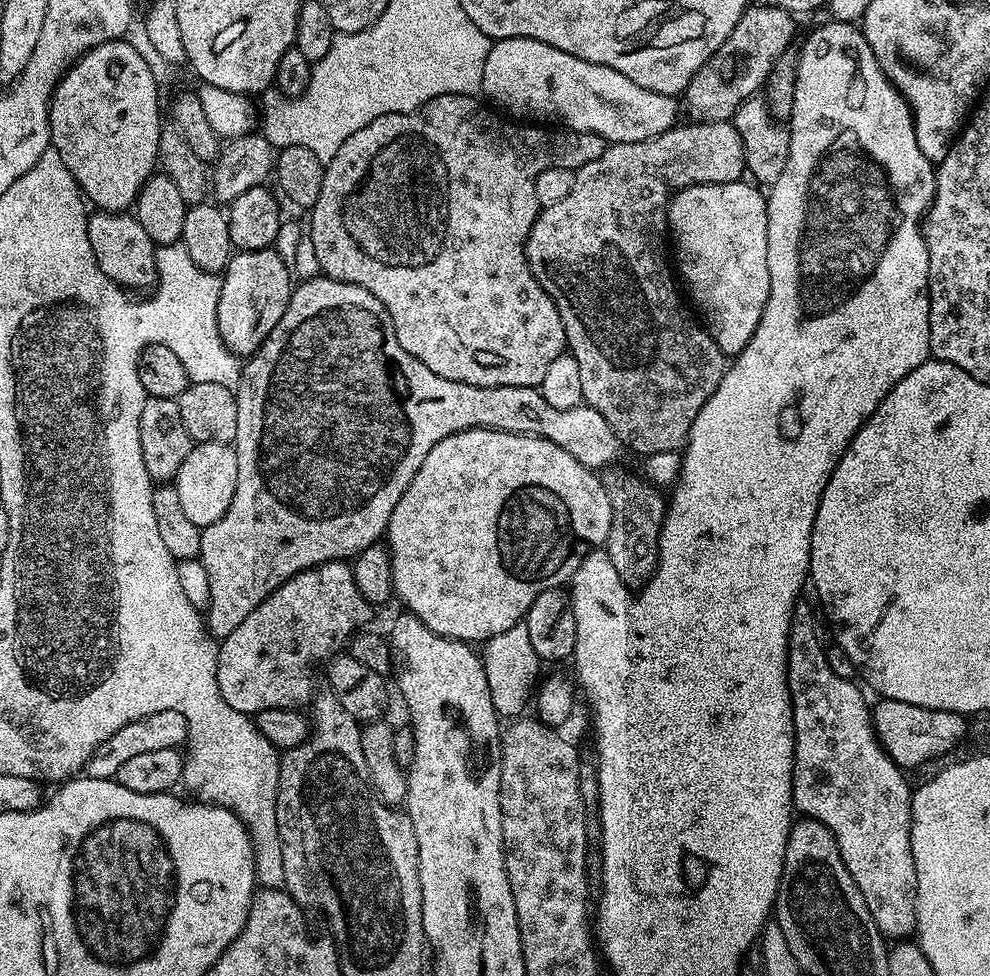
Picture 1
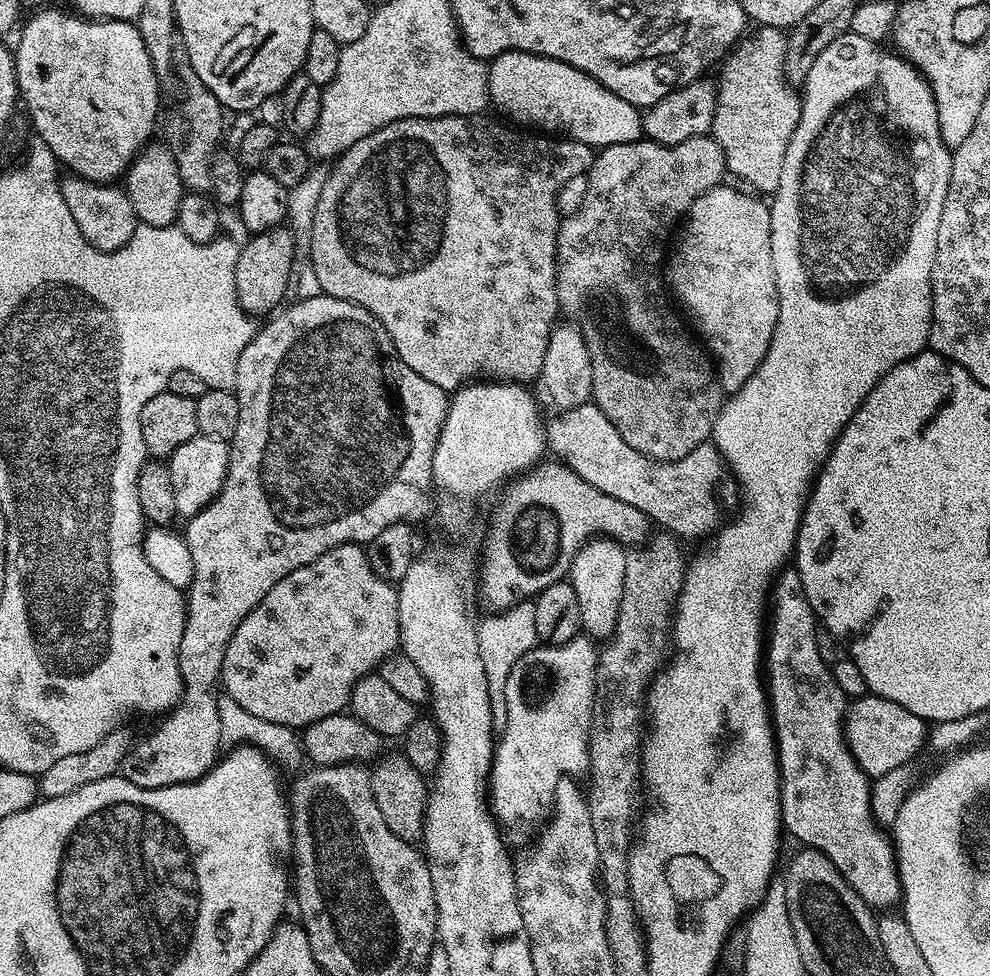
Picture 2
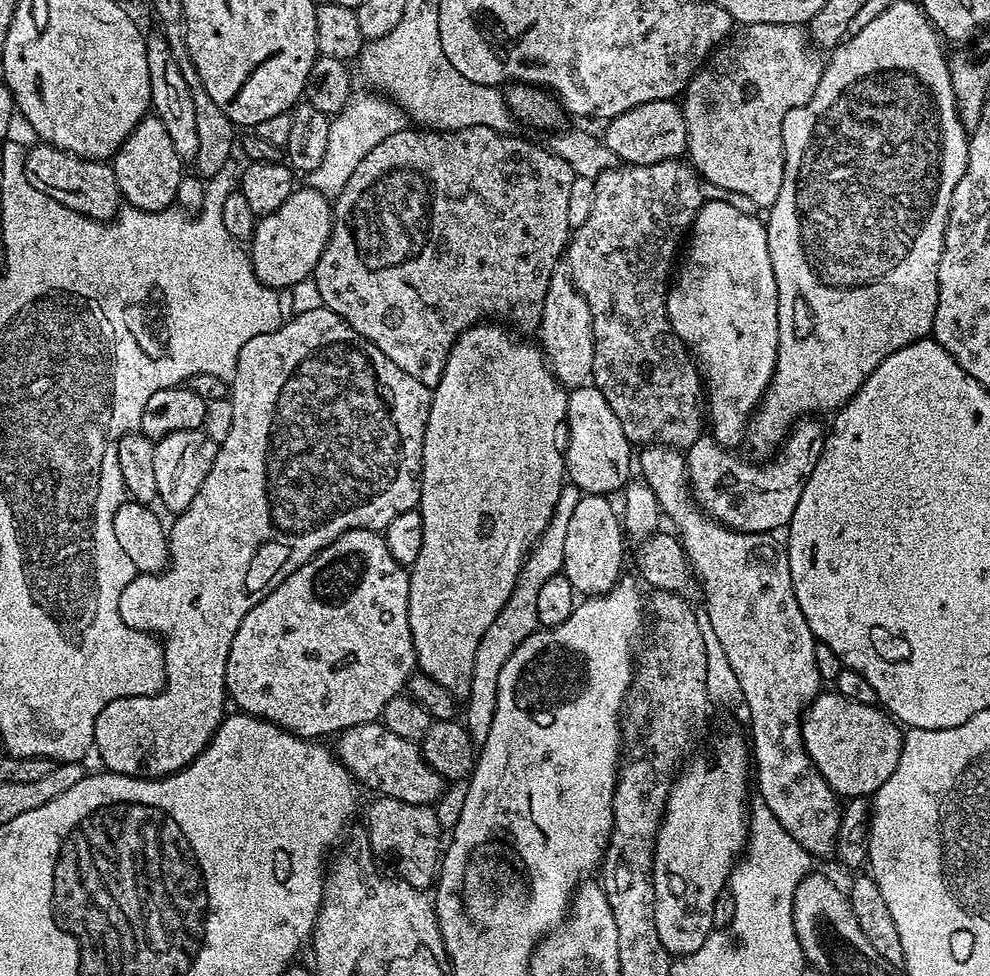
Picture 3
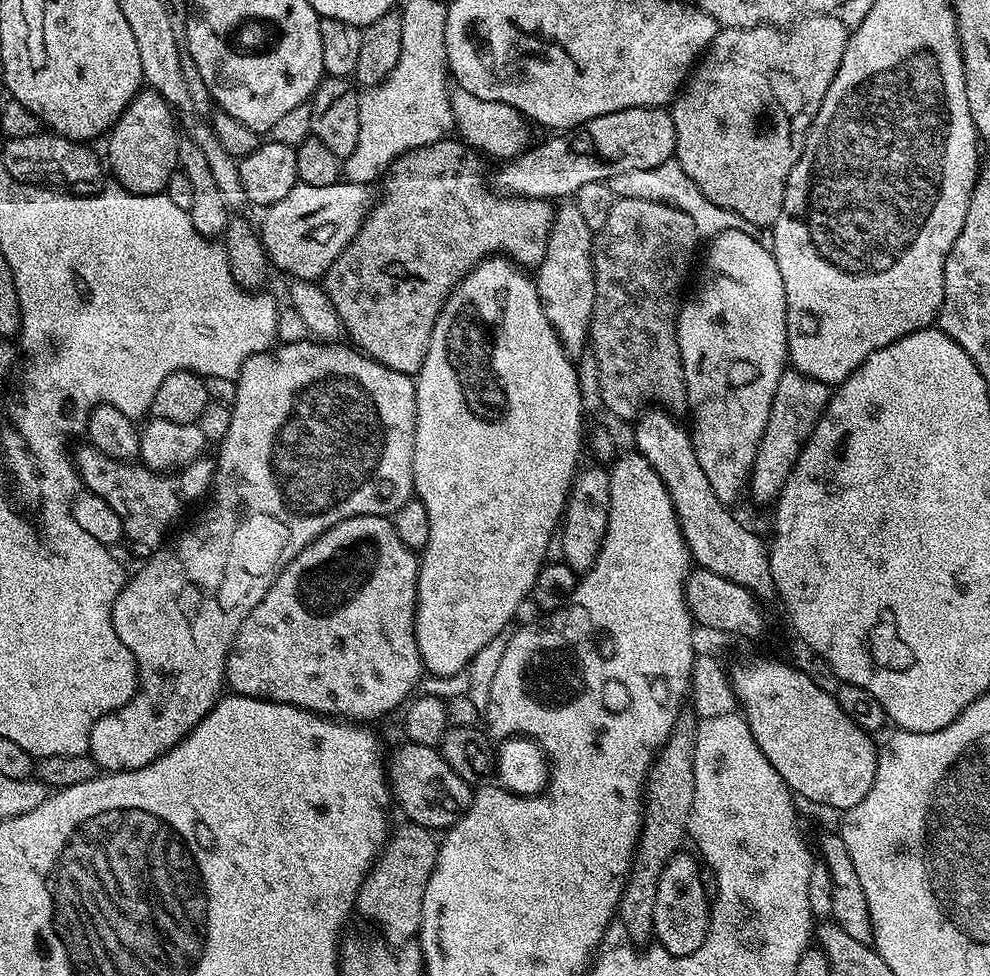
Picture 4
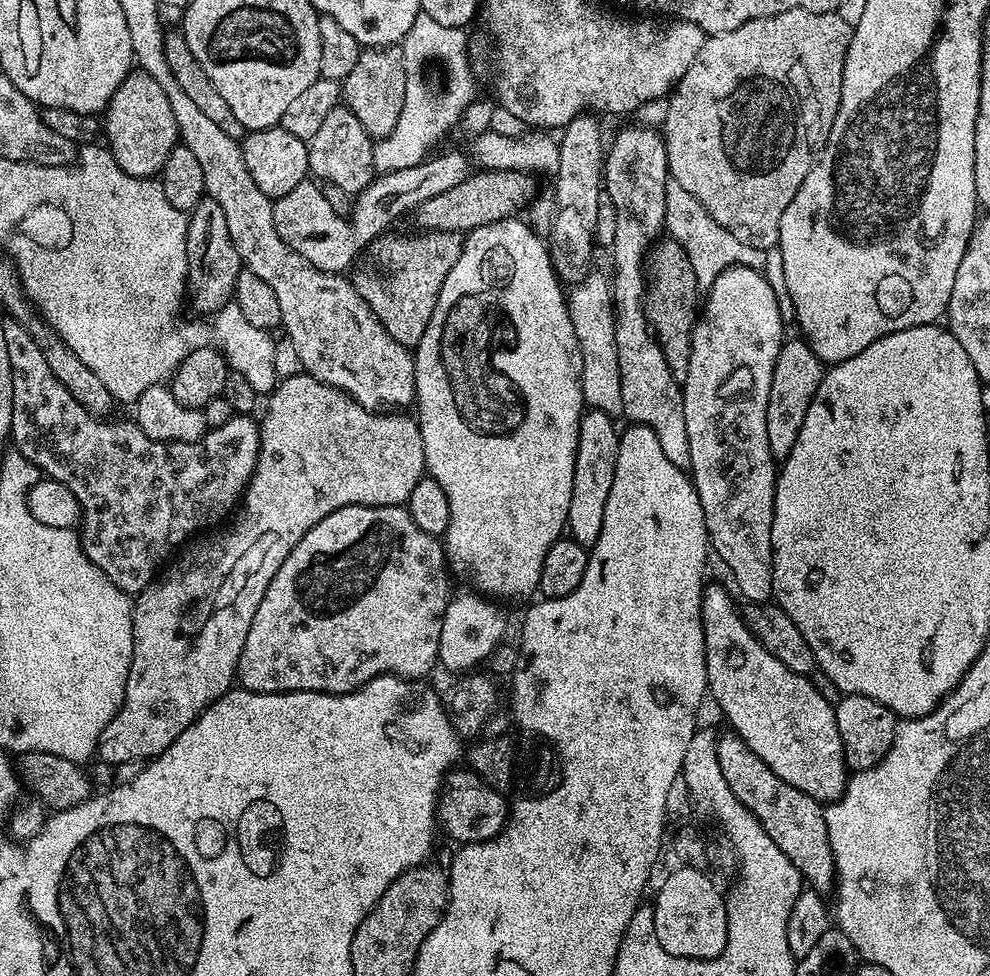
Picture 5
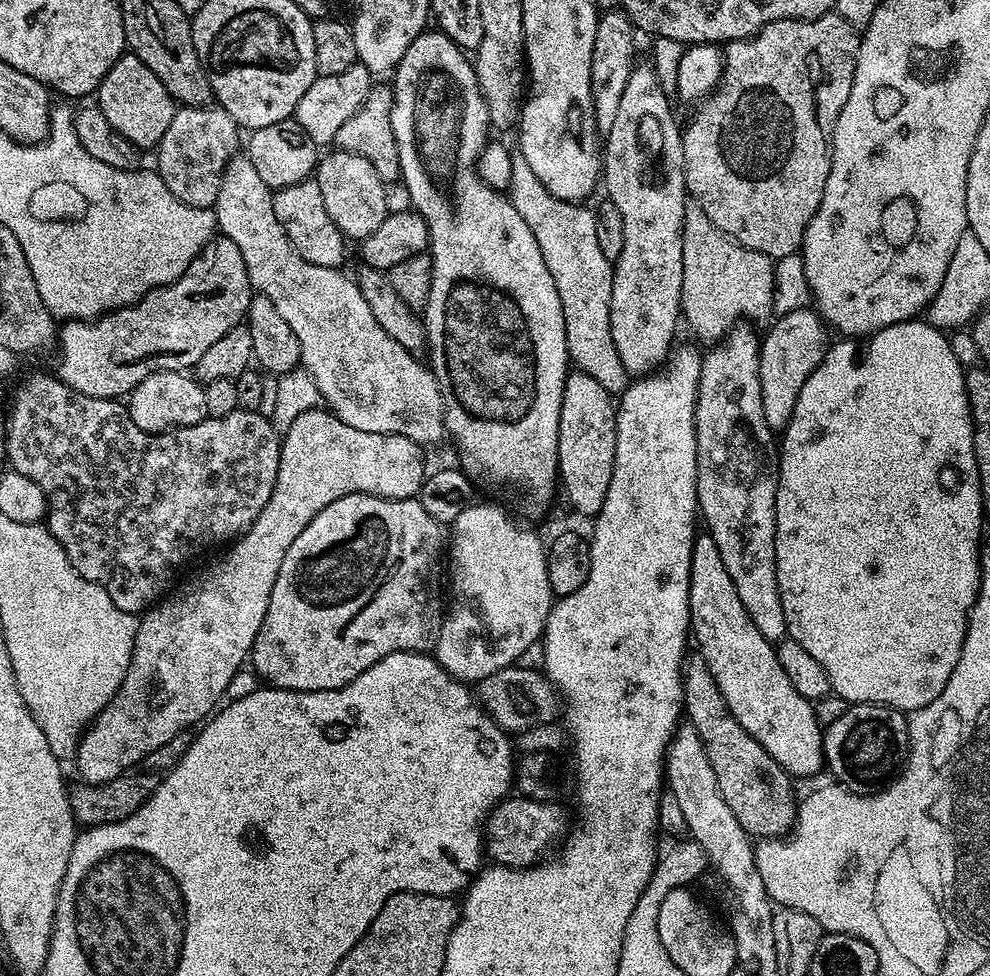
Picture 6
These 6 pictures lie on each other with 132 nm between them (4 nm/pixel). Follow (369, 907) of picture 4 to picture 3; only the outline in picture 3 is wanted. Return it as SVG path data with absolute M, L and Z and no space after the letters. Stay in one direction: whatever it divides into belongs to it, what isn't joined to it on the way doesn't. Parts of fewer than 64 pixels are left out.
M377 795L368 808L368 840L373 853L389 852L396 859L395 875L421 890L433 887L442 859L440 820L436 808L427 804L411 804L398 798Z

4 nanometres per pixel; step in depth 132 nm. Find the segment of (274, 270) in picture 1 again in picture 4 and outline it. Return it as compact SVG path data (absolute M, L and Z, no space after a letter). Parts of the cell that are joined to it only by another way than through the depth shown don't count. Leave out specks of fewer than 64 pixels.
M298 182L282 202L263 209L264 221L258 224L260 240L268 252L273 269L289 272L297 280L319 281L328 267L342 254L344 247L358 234L370 211L367 184L339 182L328 186L310 186Z

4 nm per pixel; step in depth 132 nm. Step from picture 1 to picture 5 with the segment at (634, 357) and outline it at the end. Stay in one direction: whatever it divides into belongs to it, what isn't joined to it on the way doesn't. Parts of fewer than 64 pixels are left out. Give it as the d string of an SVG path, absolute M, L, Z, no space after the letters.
M674 239L657 240L646 257L646 315L656 339L664 348L674 378L681 382L686 378L686 370L690 370L692 331L701 300L702 289L695 280L686 250Z

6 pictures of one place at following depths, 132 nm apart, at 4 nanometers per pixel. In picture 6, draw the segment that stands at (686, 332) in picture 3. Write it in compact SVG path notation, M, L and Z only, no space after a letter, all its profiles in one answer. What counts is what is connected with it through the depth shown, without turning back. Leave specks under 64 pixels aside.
M742 327L732 328L723 340L709 347L700 362L696 395L696 502L703 523L708 523L707 535L718 542L718 554L722 554L730 578L734 578L734 590L738 590L746 614L750 614L754 626L767 640L779 642L786 636L786 614L782 614L782 598L778 596L774 554L776 488L780 484L778 448L762 414L761 337L755 336L751 327Z

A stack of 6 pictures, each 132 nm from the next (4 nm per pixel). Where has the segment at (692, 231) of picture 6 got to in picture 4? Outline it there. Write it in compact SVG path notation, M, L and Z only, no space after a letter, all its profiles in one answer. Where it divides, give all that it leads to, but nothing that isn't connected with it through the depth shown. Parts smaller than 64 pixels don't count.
M675 157L662 162L654 170L634 170L616 172L607 182L607 186L615 197L646 198L648 201L662 201L664 204L674 205L676 209L687 213L696 226L701 237L711 238L728 229L741 229L744 233L755 235L757 225L746 222L742 217L734 214L728 208L718 207L706 198L706 194L698 189L697 184L684 170Z

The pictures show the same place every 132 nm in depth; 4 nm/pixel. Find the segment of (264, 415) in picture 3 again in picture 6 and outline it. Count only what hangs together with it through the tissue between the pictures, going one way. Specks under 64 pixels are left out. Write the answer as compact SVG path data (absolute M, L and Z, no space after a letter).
M323 407L298 414L280 441L278 478L274 482L270 502L262 506L262 514L258 514L256 521L227 549L229 552L221 560L202 569L196 580L186 581L176 593L173 591L165 595L139 617L126 678L112 701L84 729L76 745L74 763L80 771L79 779L86 784L110 782L135 769L132 767L135 764L137 767L150 750L166 746L174 734L189 731L193 727L191 724L199 725L207 721L225 699L224 691L231 686L236 671L249 659L252 644L266 618L266 606L270 606L274 578L278 578L280 563L282 558L286 558L286 550L290 550L294 538L298 538L298 534L302 534L302 530L306 530L316 515L330 506L330 502L338 502L338 498L346 498L350 494L381 496L391 500L413 499L424 485L424 452L421 445L405 436L354 430L354 426L346 426L346 422L339 420L335 412Z

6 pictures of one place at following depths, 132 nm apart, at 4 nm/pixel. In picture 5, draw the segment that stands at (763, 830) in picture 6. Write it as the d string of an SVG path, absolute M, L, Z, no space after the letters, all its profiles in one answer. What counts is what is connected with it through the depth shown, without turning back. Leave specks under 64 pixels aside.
M721 735L716 741L716 757L718 766L722 766L726 786L730 786L734 798L738 798L738 802L742 802L758 820L762 830L766 830L774 846L794 862L803 883L815 892L831 893L836 886L836 863L821 801L810 798L810 794L802 794L802 790L790 786L790 782L782 782L782 778L778 778L778 774L774 774L774 770L770 770L740 736L727 735Z

